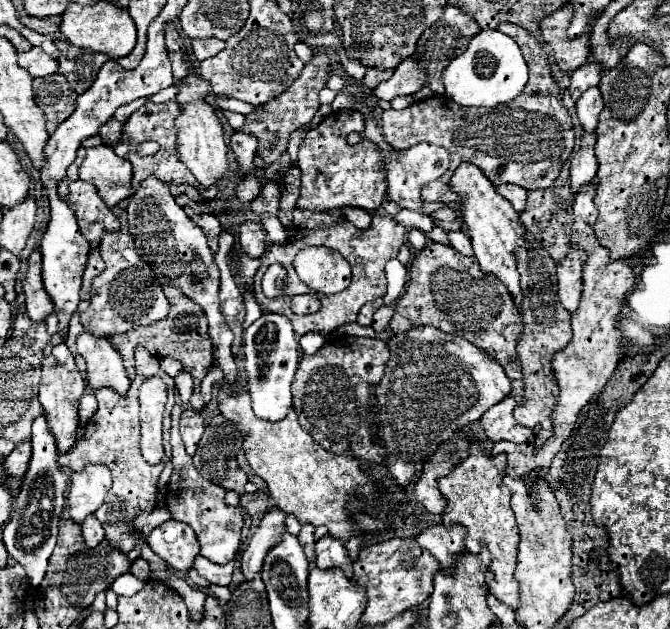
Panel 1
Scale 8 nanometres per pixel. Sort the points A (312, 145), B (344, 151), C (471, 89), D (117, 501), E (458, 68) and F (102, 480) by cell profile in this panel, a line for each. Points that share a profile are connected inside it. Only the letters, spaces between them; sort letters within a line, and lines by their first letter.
A B
C E
D
F

